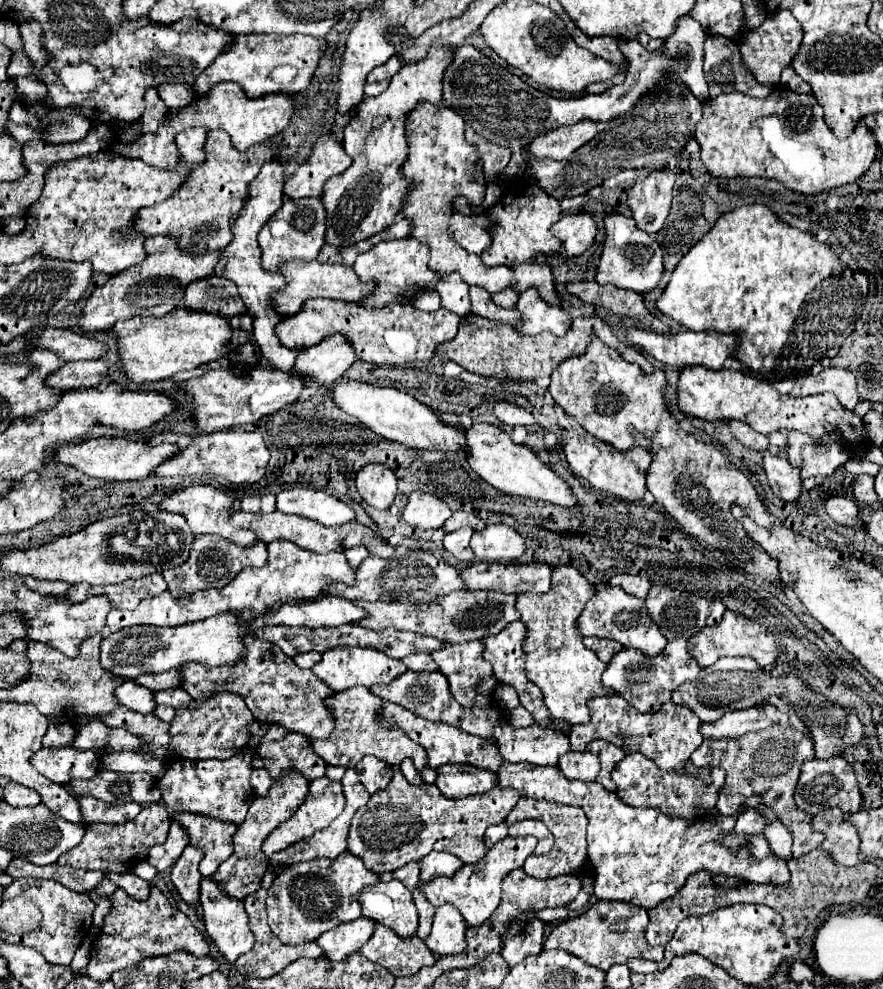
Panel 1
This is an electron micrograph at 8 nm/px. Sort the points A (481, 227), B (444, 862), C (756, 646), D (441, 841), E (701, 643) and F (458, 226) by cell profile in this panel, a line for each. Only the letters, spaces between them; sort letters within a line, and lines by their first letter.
A F
B
C E
D

